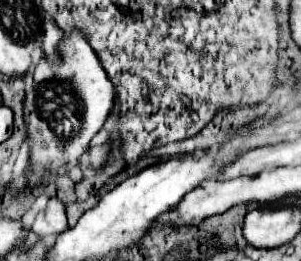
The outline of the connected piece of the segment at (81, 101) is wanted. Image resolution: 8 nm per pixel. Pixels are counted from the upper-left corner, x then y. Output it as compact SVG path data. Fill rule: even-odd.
M73 31L69 37L63 37L59 43L61 65L53 67L41 59L33 75L33 91L25 97L25 123L27 137L31 141L31 175L29 183L39 183L41 173L35 173L35 165L43 167L61 167L71 159L81 157L93 135L103 127L111 107L113 107L113 85L101 67L97 55L83 39L83 35ZM45 119L57 119L57 129L53 129Z

